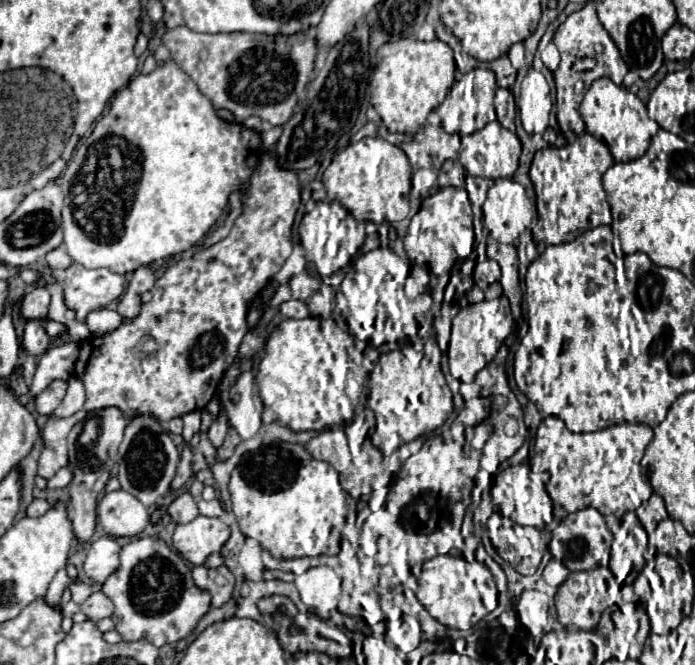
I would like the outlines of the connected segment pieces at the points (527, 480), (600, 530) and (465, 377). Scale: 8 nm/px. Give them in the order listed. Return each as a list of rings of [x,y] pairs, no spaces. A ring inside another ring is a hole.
[[[527,462],[507,467],[494,477],[491,488],[492,502],[499,507],[504,517],[511,519],[514,523],[543,529],[553,520],[553,502],[544,490],[544,485],[549,478],[547,472],[533,473]]]
[[[583,508],[579,512],[567,514],[567,518],[553,530],[553,540],[549,544],[549,550],[553,554],[555,560],[563,562],[571,572],[575,570],[591,570],[595,566],[599,566],[603,554],[609,554],[609,540],[613,536],[607,532],[605,526],[605,518],[595,510],[595,508]],[[605,534],[607,534],[607,542],[605,542]]]
[[[505,296],[495,300],[483,300],[479,304],[471,304],[463,308],[453,318],[453,332],[451,332],[449,350],[447,350],[451,376],[461,382],[473,382],[473,378],[481,368],[485,368],[493,360],[501,342],[513,332],[514,325],[515,322],[509,310],[509,300]]]

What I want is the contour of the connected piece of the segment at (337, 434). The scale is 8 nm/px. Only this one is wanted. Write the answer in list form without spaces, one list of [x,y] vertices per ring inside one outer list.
[[[323,430],[309,444],[307,452],[315,460],[329,462],[337,472],[345,472],[351,466],[350,449],[347,448],[347,438],[343,430]]]

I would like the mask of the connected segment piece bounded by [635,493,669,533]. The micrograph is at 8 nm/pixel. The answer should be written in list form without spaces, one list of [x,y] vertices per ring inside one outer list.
[[[656,493],[642,503],[635,513],[647,533],[653,532],[661,520],[669,517],[664,500]]]

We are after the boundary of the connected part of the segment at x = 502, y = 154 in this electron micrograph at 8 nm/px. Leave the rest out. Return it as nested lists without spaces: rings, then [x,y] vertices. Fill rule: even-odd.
[[[497,120],[469,136],[461,136],[461,164],[471,176],[511,178],[519,166],[519,156],[521,156],[521,142],[517,134],[503,128]]]

